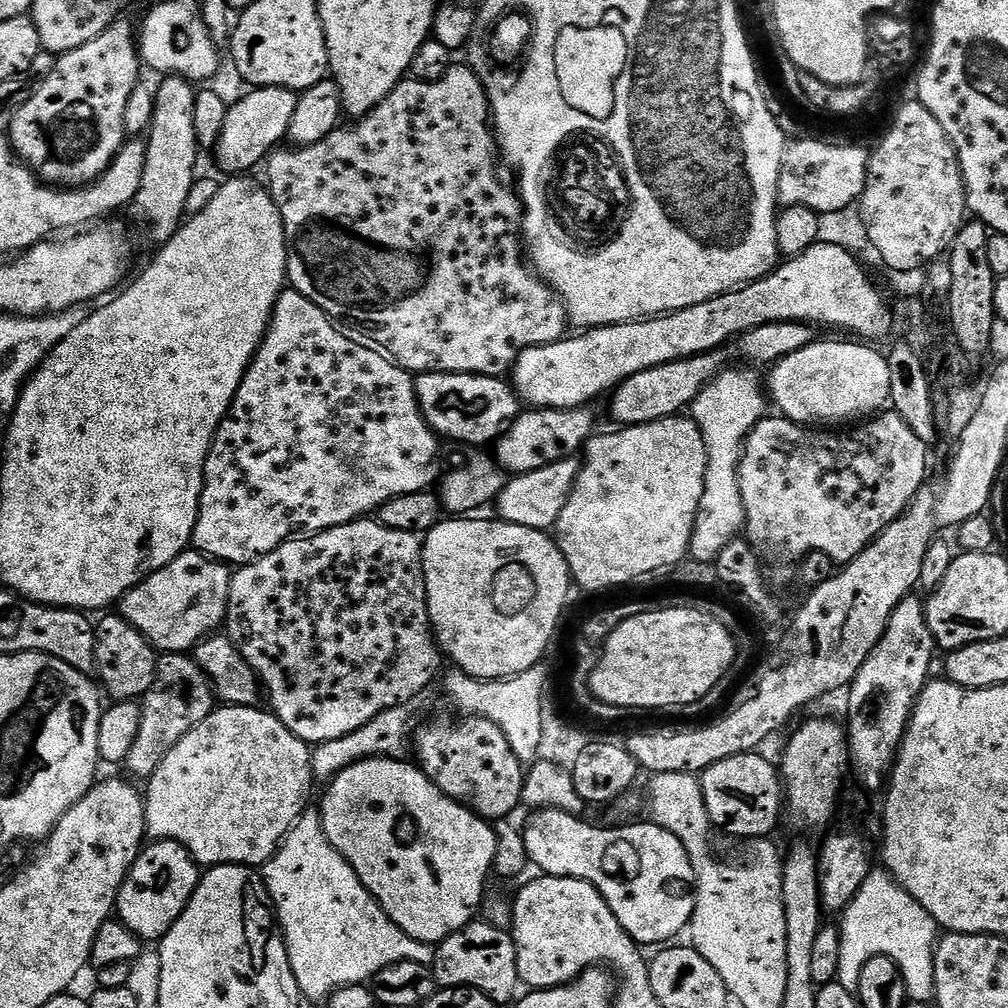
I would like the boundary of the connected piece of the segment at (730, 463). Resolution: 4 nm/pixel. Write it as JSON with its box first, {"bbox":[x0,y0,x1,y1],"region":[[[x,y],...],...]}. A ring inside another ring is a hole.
{"bbox":[690,366,766,562],"region":[[[732,366],[719,372],[690,405],[690,418],[702,430],[708,451],[708,469],[700,503],[698,522],[690,538],[691,559],[714,562],[730,542],[745,531],[744,507],[740,493],[740,454],[744,441],[759,420],[765,419],[766,388],[759,371]]]}

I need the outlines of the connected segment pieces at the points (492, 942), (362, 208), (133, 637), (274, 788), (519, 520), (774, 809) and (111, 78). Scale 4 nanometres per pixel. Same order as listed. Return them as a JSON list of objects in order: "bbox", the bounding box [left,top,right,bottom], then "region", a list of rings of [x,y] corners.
[{"bbox":[431,922,521,1006],"region":[[[473,922],[440,941],[431,965],[440,988],[473,988],[482,990],[498,1006],[511,1005],[521,987],[518,954],[511,931],[496,928],[487,922]]]},{"bbox":[266,62,570,377],"region":[[[456,62],[446,74],[442,74],[442,78],[438,78],[438,82],[427,84],[415,78],[405,78],[374,111],[359,122],[352,122],[349,128],[344,127],[338,126],[326,138],[313,144],[277,147],[266,161],[266,187],[284,220],[288,247],[287,283],[295,291],[310,298],[310,302],[322,309],[329,320],[343,326],[346,338],[354,338],[358,346],[374,350],[374,354],[386,358],[386,362],[394,362],[413,374],[473,372],[476,376],[503,377],[511,373],[522,348],[537,348],[565,339],[567,328],[570,328],[567,307],[562,297],[536,275],[526,259],[526,248],[522,243],[524,209],[519,195],[515,191],[512,193],[500,177],[501,165],[490,119],[490,96],[484,93],[484,84],[474,69]]]},{"bbox":[95,614,157,702],"region":[[[104,614],[95,621],[96,630],[96,670],[103,691],[108,692],[116,702],[139,701],[150,690],[156,677],[157,649],[153,648],[142,633],[119,614]]]},{"bbox":[144,706,314,869],"region":[[[220,706],[210,713],[205,720],[198,722],[198,726],[194,726],[194,730],[190,730],[185,734],[176,743],[174,750],[170,750],[170,754],[166,754],[166,758],[162,758],[162,766],[158,766],[158,770],[154,770],[154,774],[148,777],[146,781],[148,792],[146,788],[146,795],[144,796],[146,832],[153,841],[173,840],[178,842],[190,853],[192,859],[201,866],[241,864],[247,868],[259,869],[276,853],[278,845],[288,835],[292,827],[296,825],[296,821],[300,819],[301,814],[309,811],[308,799],[312,796],[312,784],[314,785],[314,777],[309,745],[294,734],[290,734],[290,730],[286,730],[286,726],[282,726],[280,719],[272,715],[271,711],[260,706],[255,708]]]},{"bbox":[494,458,581,532],"region":[[[573,458],[554,462],[554,466],[542,466],[542,470],[530,470],[521,476],[512,476],[494,502],[495,515],[508,524],[526,526],[530,530],[548,532],[555,529],[580,473],[580,465],[581,461]]]},{"bbox":[699,751,786,842],"region":[[[755,751],[731,756],[710,766],[699,777],[713,829],[720,831],[721,828],[728,836],[741,836],[744,842],[771,837],[786,804],[786,793],[777,765],[760,755],[759,751]]]},{"bbox":[6,18,142,190],"region":[[[121,18],[114,21],[105,32],[98,34],[98,38],[86,42],[86,46],[78,46],[78,50],[70,50],[64,53],[63,56],[57,59],[54,70],[49,76],[37,83],[36,92],[28,99],[26,106],[22,106],[22,110],[18,110],[18,114],[14,114],[14,122],[10,122],[6,139],[12,145],[12,150],[19,157],[21,163],[27,165],[35,173],[37,180],[61,190],[83,188],[84,185],[99,180],[100,175],[112,165],[112,159],[119,154],[126,143],[124,119],[126,118],[126,102],[130,99],[130,90],[134,90],[134,86],[141,83],[142,80],[142,76],[140,76],[142,61],[140,49],[137,48],[137,35],[138,32],[134,24],[131,24],[128,18]]]}]

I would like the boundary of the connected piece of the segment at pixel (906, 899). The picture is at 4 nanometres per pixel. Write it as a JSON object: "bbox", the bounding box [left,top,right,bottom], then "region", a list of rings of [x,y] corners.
{"bbox":[836,872,938,1003],"region":[[[869,872],[866,882],[862,882],[858,894],[854,894],[839,920],[842,958],[838,958],[836,980],[843,988],[855,994],[862,966],[866,966],[870,958],[885,956],[899,966],[908,987],[909,1001],[933,1003],[936,994],[934,958],[938,943],[936,919],[906,889],[900,887],[889,872]]]}

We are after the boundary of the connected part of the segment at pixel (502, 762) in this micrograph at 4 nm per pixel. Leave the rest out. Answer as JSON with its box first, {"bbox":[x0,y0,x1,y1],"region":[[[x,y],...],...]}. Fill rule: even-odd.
{"bbox":[414,716,526,822],"region":[[[444,716],[441,720],[430,721],[419,732],[420,729],[414,736],[415,763],[430,778],[430,782],[442,790],[442,794],[471,808],[477,816],[489,822],[504,820],[516,807],[521,807],[526,768],[514,754],[510,742],[506,742],[506,734],[502,734],[494,722],[477,716],[464,716],[455,724],[450,717]]]}

